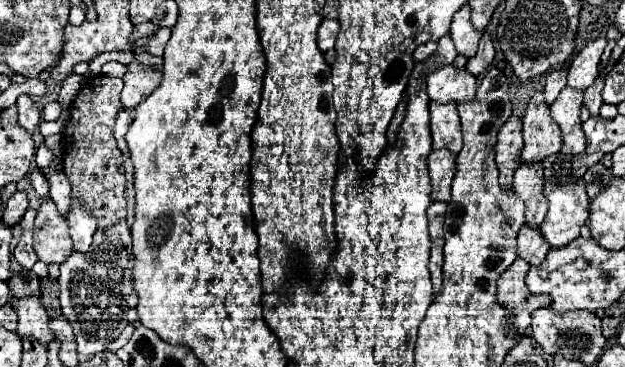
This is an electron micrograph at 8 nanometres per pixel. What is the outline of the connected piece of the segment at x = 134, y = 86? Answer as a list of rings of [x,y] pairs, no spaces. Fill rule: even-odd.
[[[137,53],[135,61],[123,75],[125,87],[121,91],[121,105],[125,109],[135,109],[145,97],[149,97],[155,87],[159,87],[163,77],[163,57],[151,53]]]

